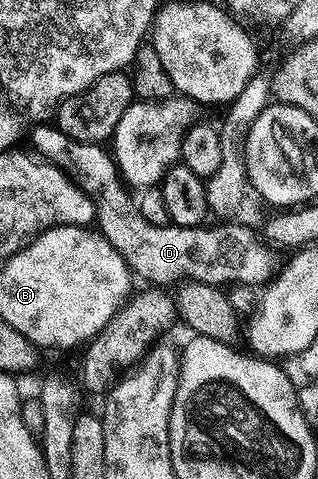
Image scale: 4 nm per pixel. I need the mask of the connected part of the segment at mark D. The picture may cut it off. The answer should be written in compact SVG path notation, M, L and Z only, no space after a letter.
M51 123L37 124L30 130L30 135L34 147L32 150L44 162L60 168L86 195L96 197L96 226L125 258L130 272L138 280L146 279L149 282L146 284L149 285L176 284L187 278L214 285L261 285L274 274L278 256L269 247L257 251L257 247L249 243L249 234L254 231L252 226L247 225L243 231L237 231L241 223L229 221L225 223L229 231L220 231L217 225L210 226L209 231L205 231L201 227L151 225L151 221L147 221L147 217L139 213L134 196L128 195L130 192L117 170L112 154L102 144L75 141Z

